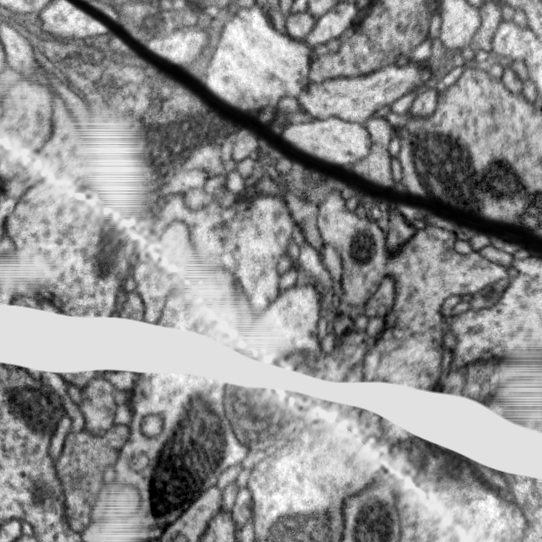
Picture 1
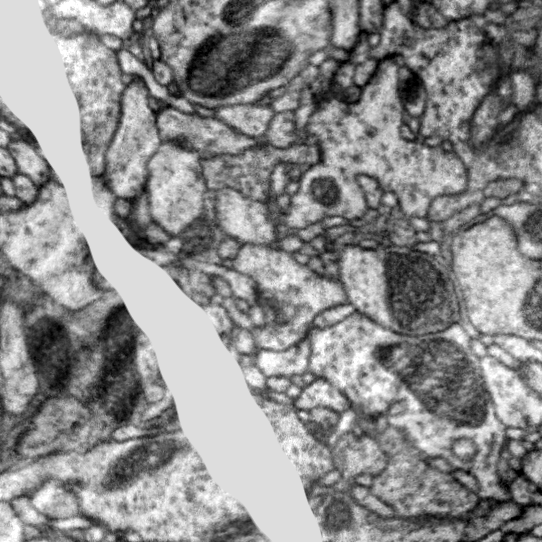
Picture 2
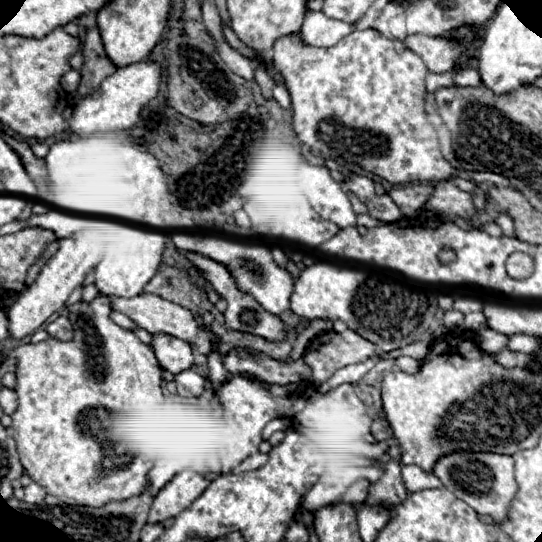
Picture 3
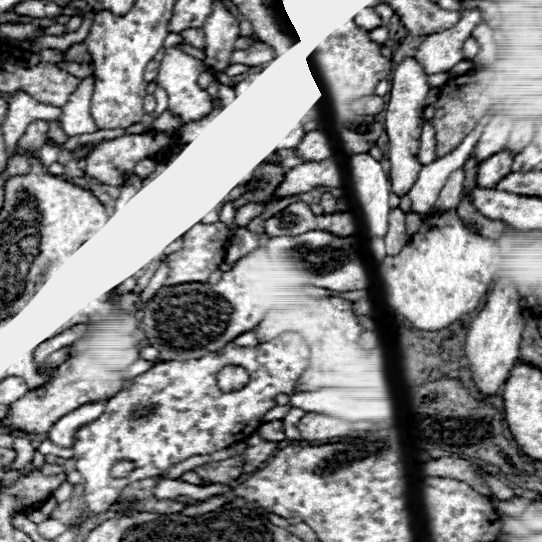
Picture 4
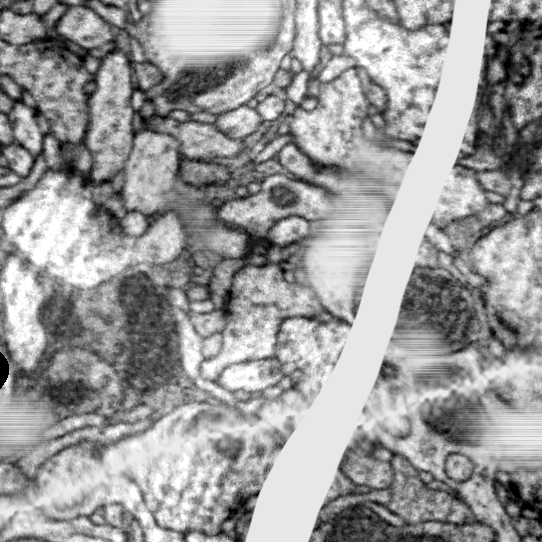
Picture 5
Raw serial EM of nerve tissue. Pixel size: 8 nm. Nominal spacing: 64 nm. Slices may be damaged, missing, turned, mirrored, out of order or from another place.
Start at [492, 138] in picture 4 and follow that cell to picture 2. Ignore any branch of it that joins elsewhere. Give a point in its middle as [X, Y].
[27, 161]

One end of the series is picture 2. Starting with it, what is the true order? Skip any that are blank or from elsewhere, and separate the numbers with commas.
2, 1, 5, 3, 4

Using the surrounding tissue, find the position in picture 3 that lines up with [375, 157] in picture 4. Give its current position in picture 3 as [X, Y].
[94, 285]

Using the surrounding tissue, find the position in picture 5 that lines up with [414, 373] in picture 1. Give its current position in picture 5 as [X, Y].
[457, 189]

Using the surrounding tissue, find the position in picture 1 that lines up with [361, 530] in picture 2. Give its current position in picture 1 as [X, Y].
[27, 433]

